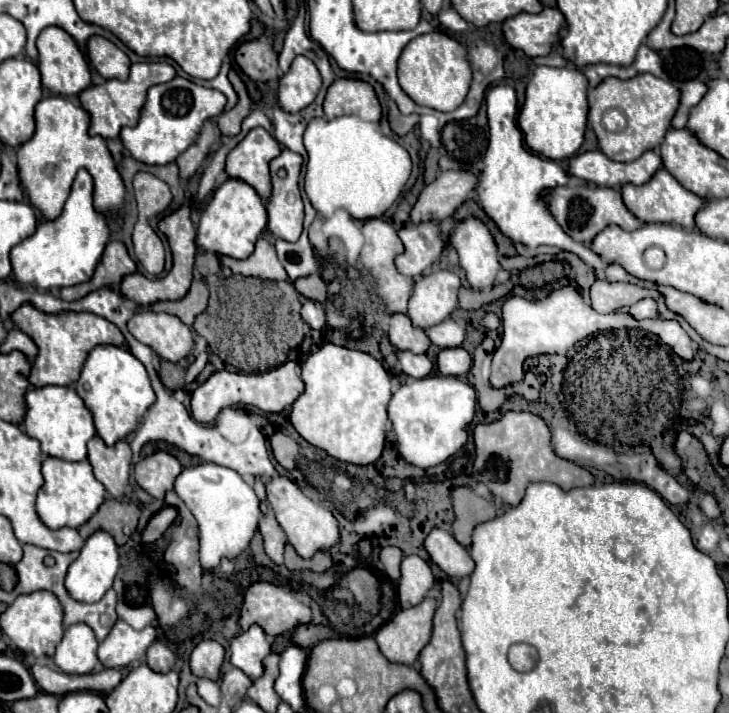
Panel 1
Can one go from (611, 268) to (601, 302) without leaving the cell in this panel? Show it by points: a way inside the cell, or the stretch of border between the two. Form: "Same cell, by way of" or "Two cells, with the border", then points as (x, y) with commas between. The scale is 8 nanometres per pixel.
Two cells, with the border (605, 278), (608, 281), (613, 282), (630, 282), (635, 284), (641, 283)

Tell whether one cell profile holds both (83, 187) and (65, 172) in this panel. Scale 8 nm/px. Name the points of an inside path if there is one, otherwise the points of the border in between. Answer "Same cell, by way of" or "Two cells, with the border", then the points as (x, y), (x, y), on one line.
Two cells, with the border (42, 219), (56, 219), (62, 213), (66, 199), (70, 196), (74, 179), (78, 171), (83, 168), (87, 169), (94, 178), (95, 208), (113, 218)

